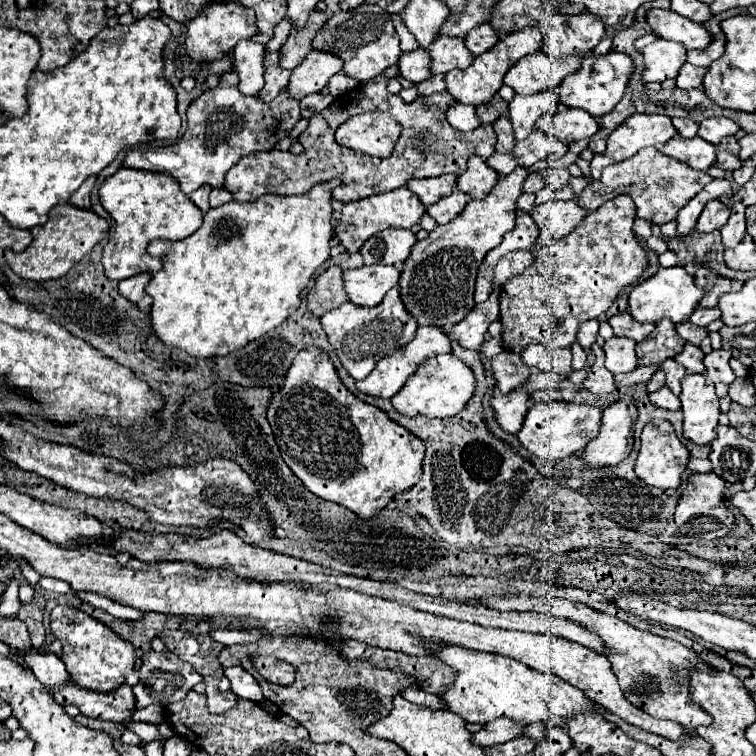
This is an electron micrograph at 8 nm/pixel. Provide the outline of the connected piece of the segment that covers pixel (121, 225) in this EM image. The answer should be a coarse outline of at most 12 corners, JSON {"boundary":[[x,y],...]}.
{"boundary":[[120,168],[98,194],[116,220],[104,272],[158,272],[154,238],[182,240],[204,214],[168,174]]}

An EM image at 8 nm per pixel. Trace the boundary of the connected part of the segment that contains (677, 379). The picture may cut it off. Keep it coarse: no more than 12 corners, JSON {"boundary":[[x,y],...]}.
{"boundary":[[674,358],[664,360],[660,368],[666,372],[666,386],[676,396],[682,392],[680,382],[686,368]]}

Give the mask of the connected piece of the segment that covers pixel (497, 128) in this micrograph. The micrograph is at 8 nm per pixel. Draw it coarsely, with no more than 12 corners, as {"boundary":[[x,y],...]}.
{"boundary":[[508,116],[492,124],[498,142],[496,152],[510,152],[518,142]]}

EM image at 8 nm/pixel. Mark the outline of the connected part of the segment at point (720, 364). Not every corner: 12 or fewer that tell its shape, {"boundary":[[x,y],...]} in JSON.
{"boundary":[[712,350],[704,356],[710,384],[732,384],[732,354]]}

